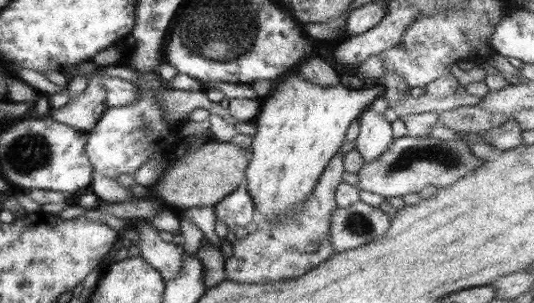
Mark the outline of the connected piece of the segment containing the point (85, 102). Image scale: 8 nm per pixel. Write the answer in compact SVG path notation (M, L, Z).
M101 69L87 75L87 87L77 98L70 98L61 108L51 107L49 116L54 121L74 129L91 132L95 128L95 107L105 100L105 91L101 84L104 75Z

